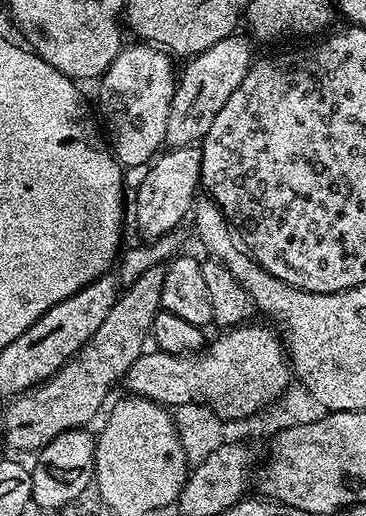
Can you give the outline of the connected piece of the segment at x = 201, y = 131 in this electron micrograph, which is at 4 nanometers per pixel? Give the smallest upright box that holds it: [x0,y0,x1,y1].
[164,33,254,148]

